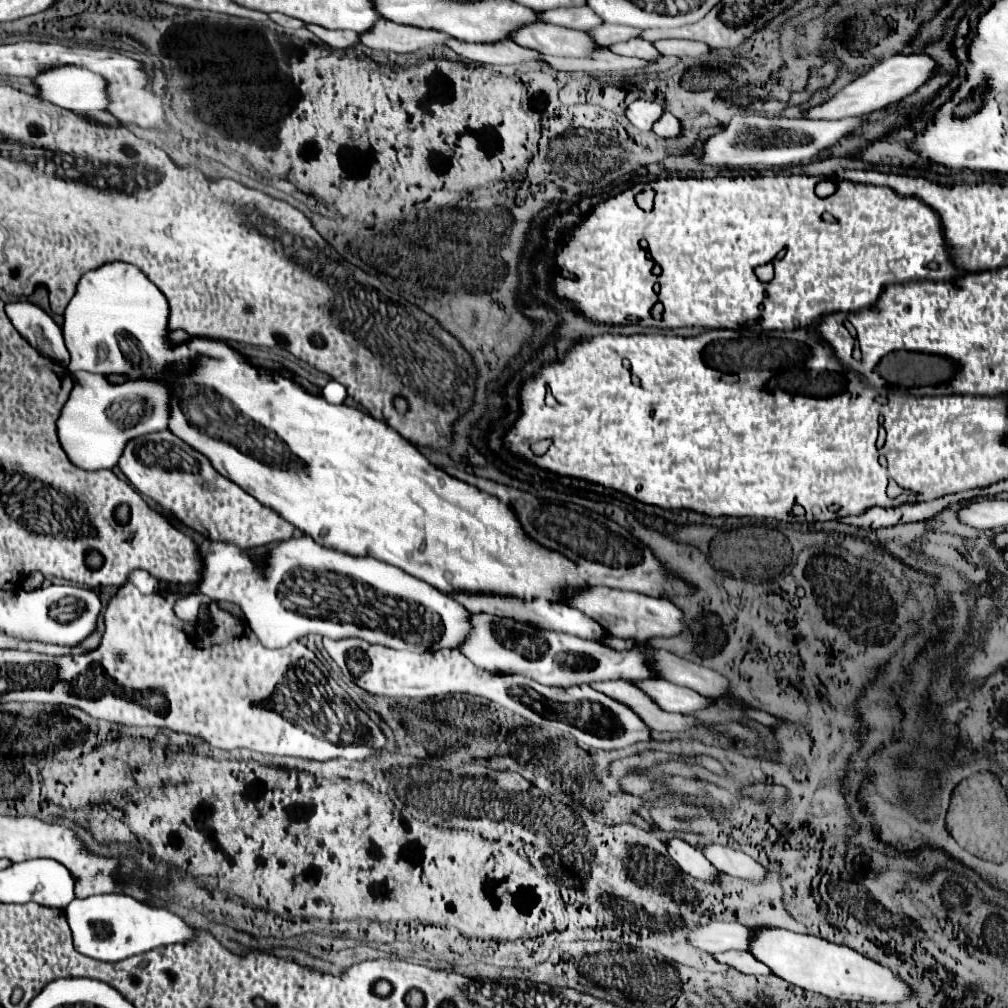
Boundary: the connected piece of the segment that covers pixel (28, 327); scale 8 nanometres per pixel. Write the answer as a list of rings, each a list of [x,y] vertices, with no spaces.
[[[9,302],[5,305],[5,312],[19,334],[33,348],[37,348],[43,356],[61,362],[63,366],[69,364],[69,352],[65,348],[61,328],[43,308],[31,302]]]

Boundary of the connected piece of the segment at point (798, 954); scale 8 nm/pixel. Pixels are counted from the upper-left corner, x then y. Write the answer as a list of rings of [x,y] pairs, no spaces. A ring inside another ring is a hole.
[[[761,928],[751,942],[751,954],[767,964],[779,978],[835,1000],[901,1004],[915,998],[915,990],[895,970],[871,960],[865,954],[859,954],[849,946],[829,942],[819,936],[795,934],[783,928]]]

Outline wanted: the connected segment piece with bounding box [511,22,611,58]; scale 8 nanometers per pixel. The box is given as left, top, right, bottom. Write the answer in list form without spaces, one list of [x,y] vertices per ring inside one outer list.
[[[547,22],[523,26],[519,32],[511,36],[511,40],[527,48],[541,50],[549,56],[583,56],[585,58],[601,50],[611,52],[607,46],[595,44],[595,40],[591,40],[591,36],[587,36],[587,32],[583,30],[571,30],[571,28],[563,28],[563,26],[555,26]]]

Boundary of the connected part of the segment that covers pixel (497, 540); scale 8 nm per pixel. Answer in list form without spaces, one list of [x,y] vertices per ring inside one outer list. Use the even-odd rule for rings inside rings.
[[[197,356],[195,358],[195,368],[191,370],[189,378],[185,380],[187,384],[183,388],[175,386],[175,396],[173,396],[173,402],[171,402],[169,430],[173,434],[177,434],[181,440],[185,440],[189,446],[199,450],[201,454],[205,454],[211,460],[211,464],[217,468],[217,472],[221,472],[229,480],[237,482],[245,492],[249,492],[261,504],[265,504],[265,506],[273,508],[275,512],[279,512],[287,522],[295,524],[295,528],[299,528],[303,534],[315,538],[325,548],[335,548],[339,552],[351,552],[351,556],[373,556],[377,560],[383,560],[387,564],[403,568],[411,576],[431,584],[437,590],[467,592],[467,594],[491,592],[493,596],[519,596],[519,598],[525,598],[525,600],[547,600],[547,602],[559,602],[559,604],[567,606],[567,602],[571,598],[575,598],[579,592],[589,590],[593,586],[593,584],[589,584],[583,570],[573,560],[569,560],[561,552],[555,552],[555,550],[539,544],[537,540],[531,540],[531,536],[527,536],[527,532],[523,532],[523,528],[519,524],[519,518],[515,516],[513,508],[507,502],[503,502],[503,500],[499,500],[495,496],[489,496],[487,492],[475,488],[473,484],[469,484],[465,480],[449,476],[447,472],[443,472],[441,468],[431,464],[419,452],[419,448],[415,444],[405,440],[387,422],[381,422],[381,420],[369,416],[369,414],[365,414],[363,410],[357,410],[357,408],[351,408],[351,406],[345,406],[345,404],[333,406],[333,404],[325,402],[321,396],[309,394],[299,384],[289,386],[287,390],[285,388],[271,390],[273,380],[275,380],[273,374],[267,372],[267,370],[261,370],[259,374],[251,374],[249,368],[235,370],[225,360],[213,360],[213,358]]]

